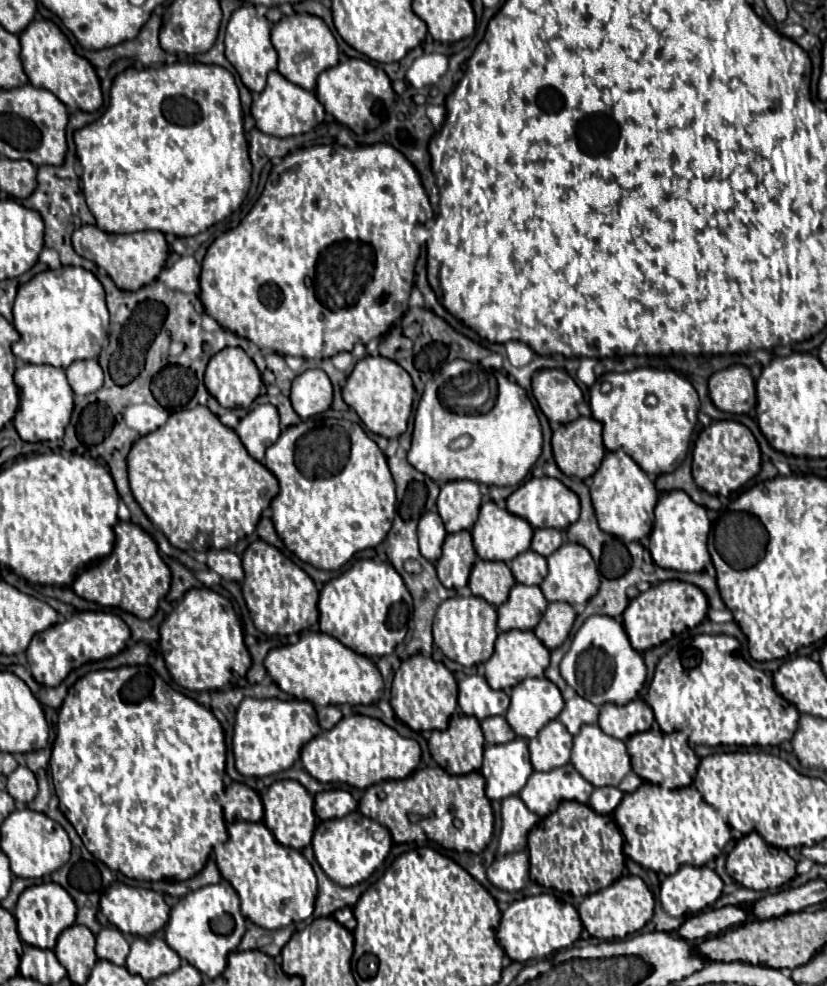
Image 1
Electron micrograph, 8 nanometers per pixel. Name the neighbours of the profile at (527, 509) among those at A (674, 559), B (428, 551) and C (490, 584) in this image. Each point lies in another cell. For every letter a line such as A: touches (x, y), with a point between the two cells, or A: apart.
A: apart
B: apart
C: apart

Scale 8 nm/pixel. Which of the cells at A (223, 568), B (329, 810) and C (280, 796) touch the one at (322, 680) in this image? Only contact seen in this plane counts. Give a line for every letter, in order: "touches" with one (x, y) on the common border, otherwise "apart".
A: apart
B: apart
C: apart

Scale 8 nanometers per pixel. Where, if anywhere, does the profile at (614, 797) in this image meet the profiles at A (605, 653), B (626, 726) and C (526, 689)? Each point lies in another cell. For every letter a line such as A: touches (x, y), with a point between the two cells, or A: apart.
A: apart
B: apart
C: apart

